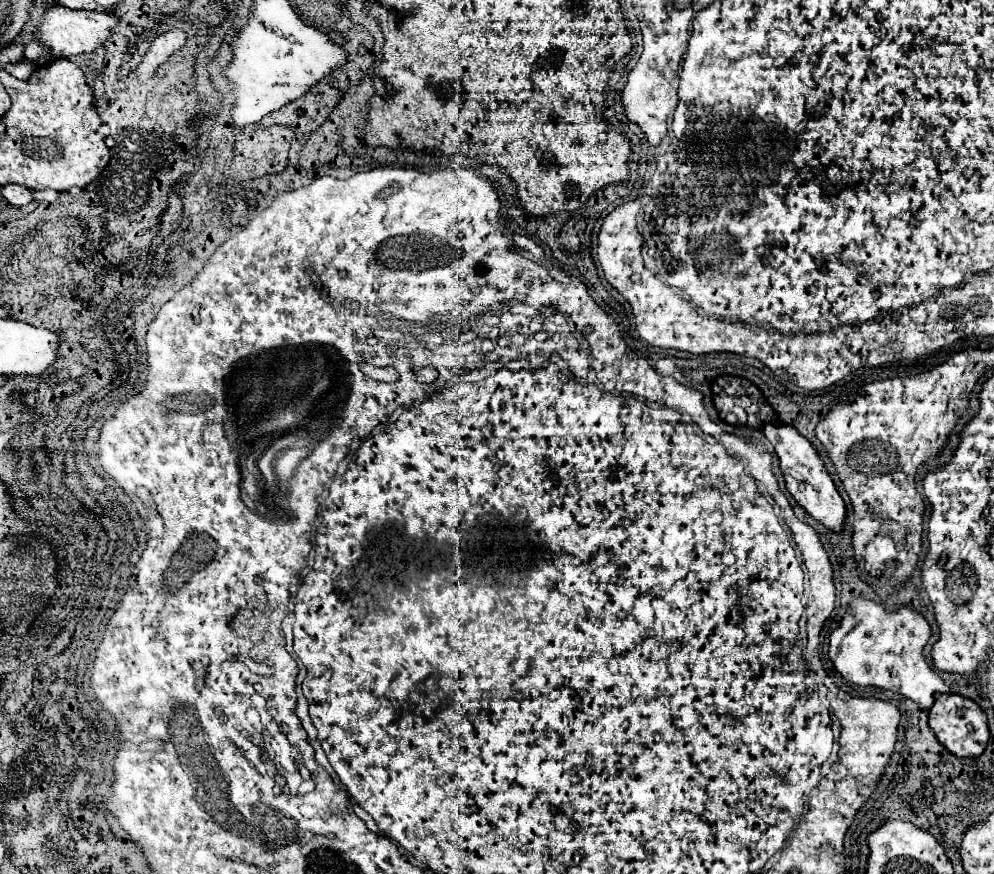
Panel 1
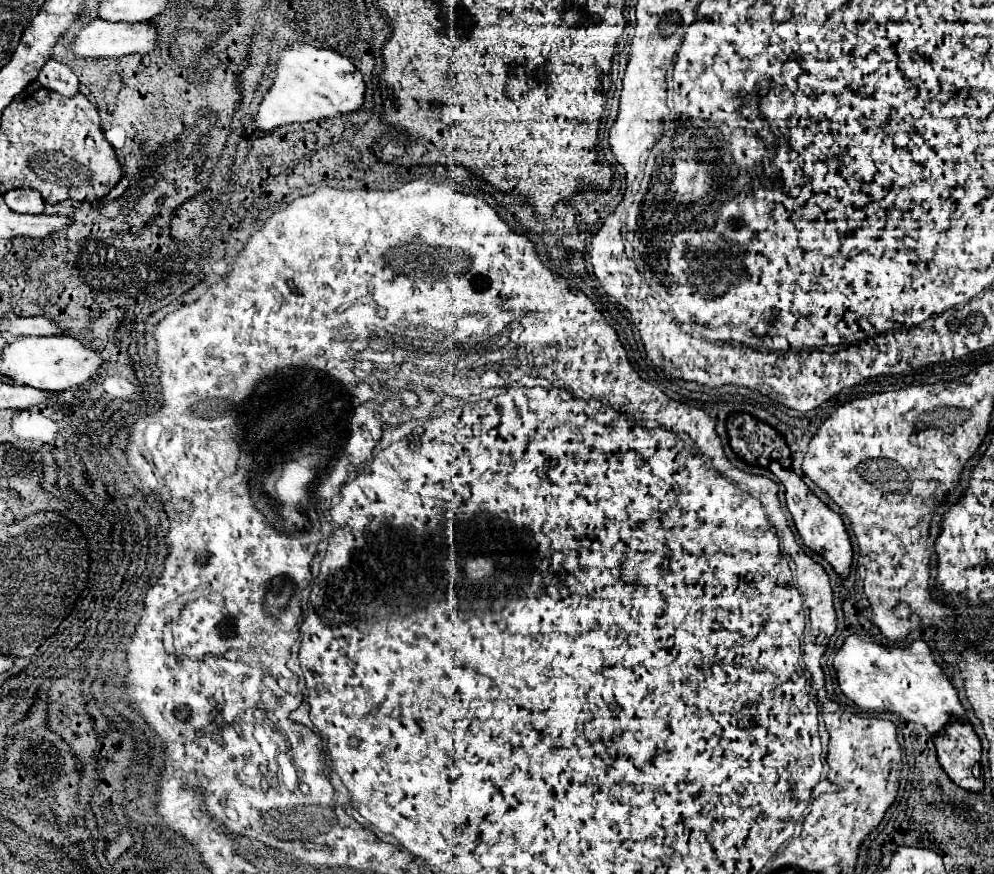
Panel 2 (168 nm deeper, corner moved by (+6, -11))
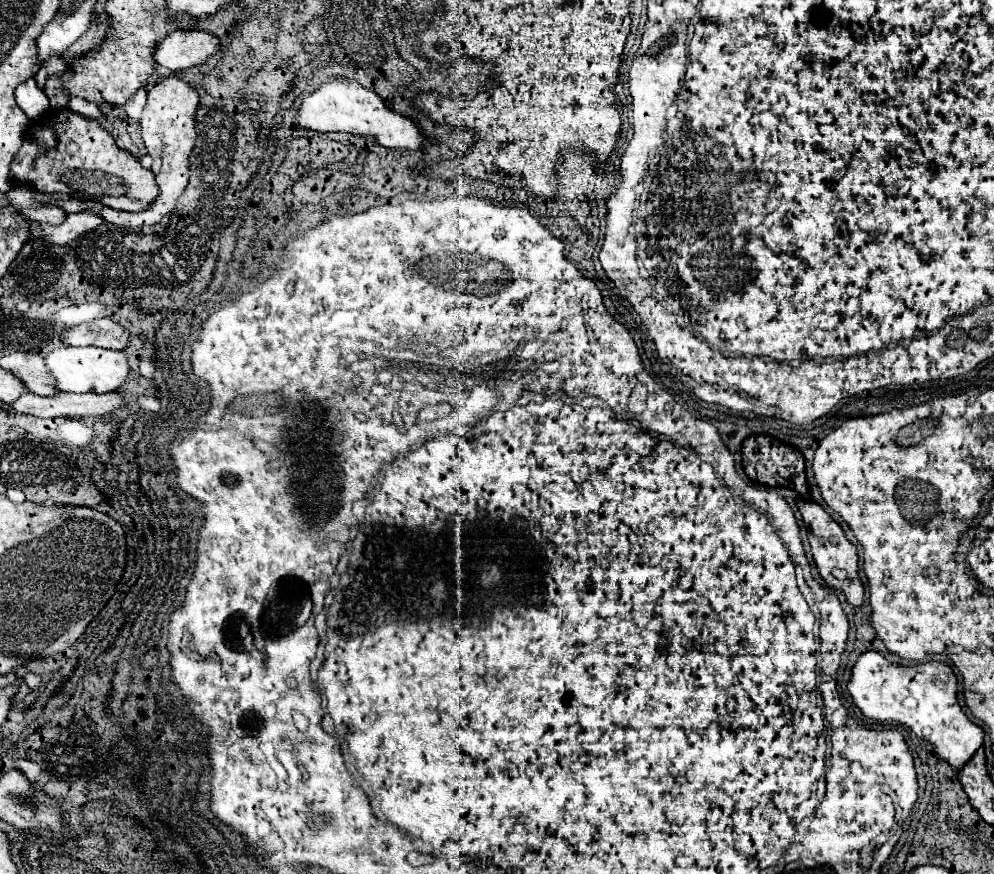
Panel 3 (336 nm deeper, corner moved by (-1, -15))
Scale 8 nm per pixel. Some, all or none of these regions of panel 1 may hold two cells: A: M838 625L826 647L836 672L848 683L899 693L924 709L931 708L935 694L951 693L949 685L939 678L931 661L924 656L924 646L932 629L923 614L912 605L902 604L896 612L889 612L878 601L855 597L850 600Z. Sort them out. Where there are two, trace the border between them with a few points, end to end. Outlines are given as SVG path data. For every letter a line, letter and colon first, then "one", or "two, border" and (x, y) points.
A: one

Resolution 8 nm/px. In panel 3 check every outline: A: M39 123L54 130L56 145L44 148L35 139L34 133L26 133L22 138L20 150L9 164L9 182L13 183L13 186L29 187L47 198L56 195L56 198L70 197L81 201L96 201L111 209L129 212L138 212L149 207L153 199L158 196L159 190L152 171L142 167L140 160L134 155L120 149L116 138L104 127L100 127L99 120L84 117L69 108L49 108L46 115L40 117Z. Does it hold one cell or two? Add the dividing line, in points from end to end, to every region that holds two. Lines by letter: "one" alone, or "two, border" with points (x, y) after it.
A: one

